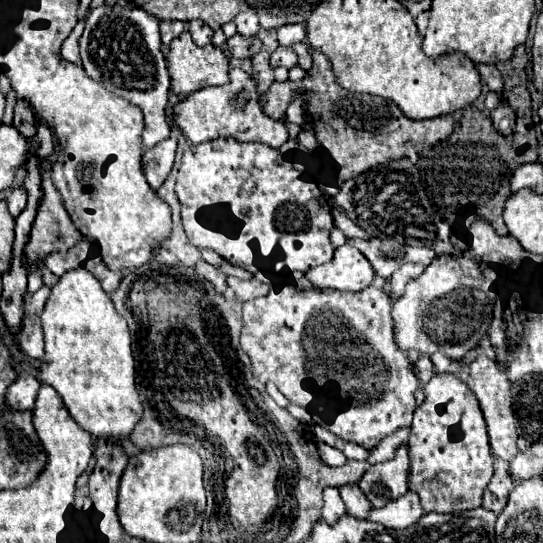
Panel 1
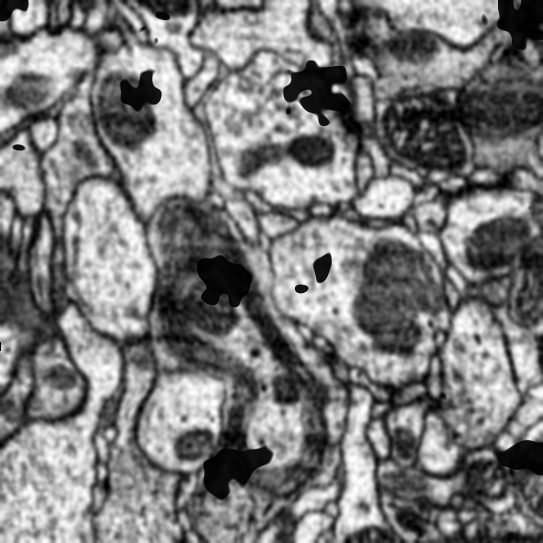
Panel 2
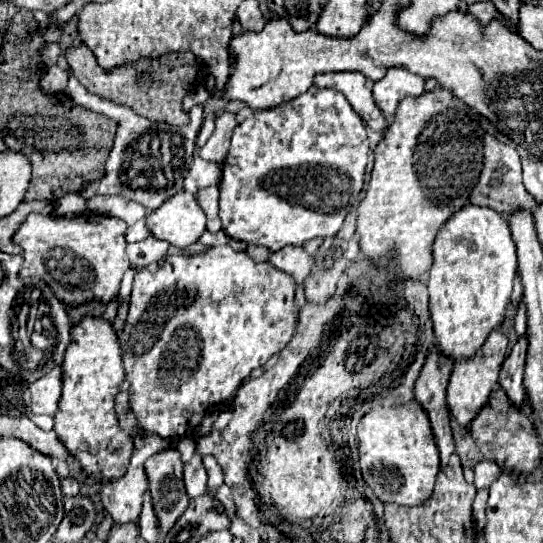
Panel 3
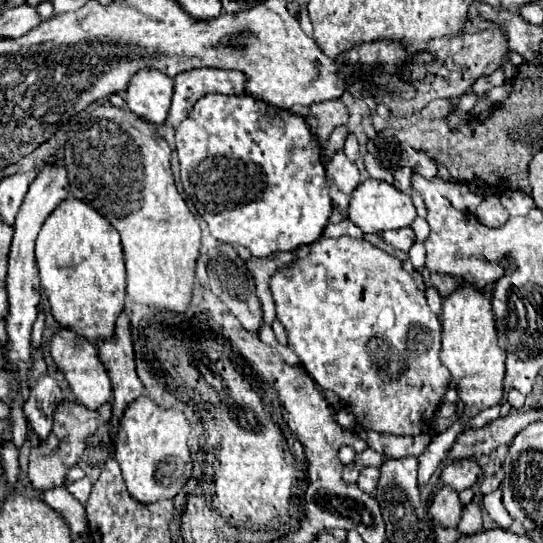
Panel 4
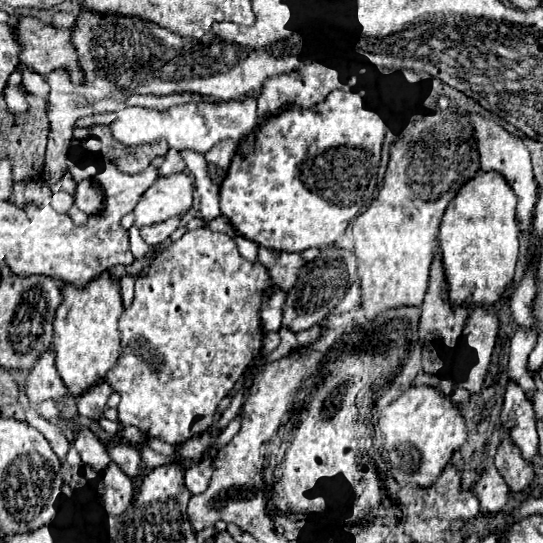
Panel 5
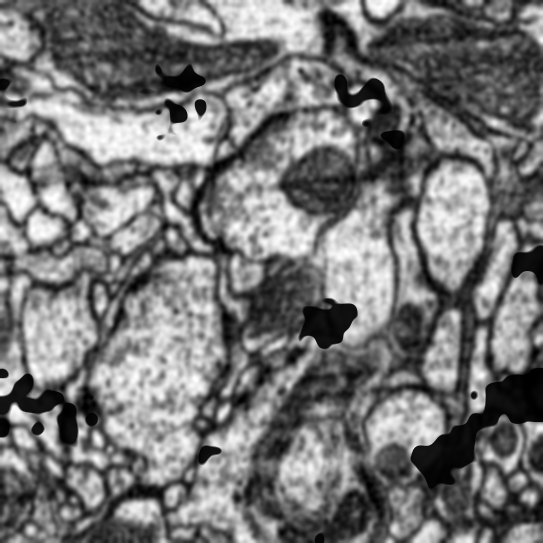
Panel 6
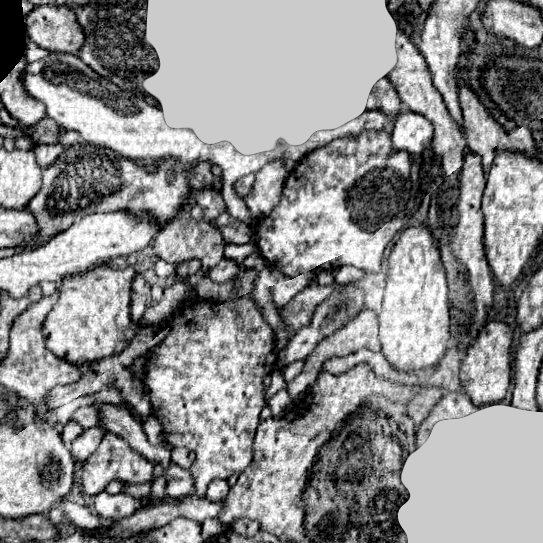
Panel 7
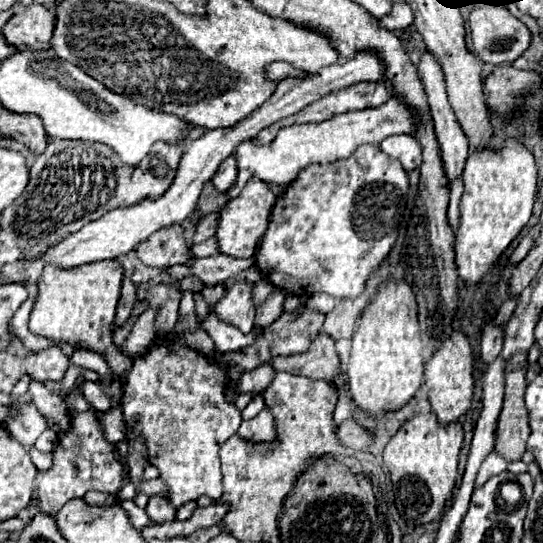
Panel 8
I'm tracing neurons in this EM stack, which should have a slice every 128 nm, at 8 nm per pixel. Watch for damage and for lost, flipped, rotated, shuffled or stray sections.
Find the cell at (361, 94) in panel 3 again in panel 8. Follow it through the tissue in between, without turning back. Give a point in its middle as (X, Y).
(358, 98)

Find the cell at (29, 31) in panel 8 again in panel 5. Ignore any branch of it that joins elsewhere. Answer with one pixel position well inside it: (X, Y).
(45, 48)

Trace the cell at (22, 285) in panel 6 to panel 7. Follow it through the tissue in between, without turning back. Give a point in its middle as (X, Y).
(30, 369)

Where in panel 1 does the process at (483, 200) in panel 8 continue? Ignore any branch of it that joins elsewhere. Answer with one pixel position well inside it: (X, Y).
(85, 353)

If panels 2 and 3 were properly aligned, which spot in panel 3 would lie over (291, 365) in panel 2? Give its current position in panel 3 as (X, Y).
(284, 399)

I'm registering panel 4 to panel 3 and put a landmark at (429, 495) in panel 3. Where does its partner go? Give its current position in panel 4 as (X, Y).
(131, 497)

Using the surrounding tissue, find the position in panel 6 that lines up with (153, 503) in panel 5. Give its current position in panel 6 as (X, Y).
(134, 516)

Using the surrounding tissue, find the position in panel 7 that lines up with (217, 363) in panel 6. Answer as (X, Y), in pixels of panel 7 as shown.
(270, 364)

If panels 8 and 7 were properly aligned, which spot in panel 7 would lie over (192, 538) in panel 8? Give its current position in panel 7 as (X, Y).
(225, 518)

